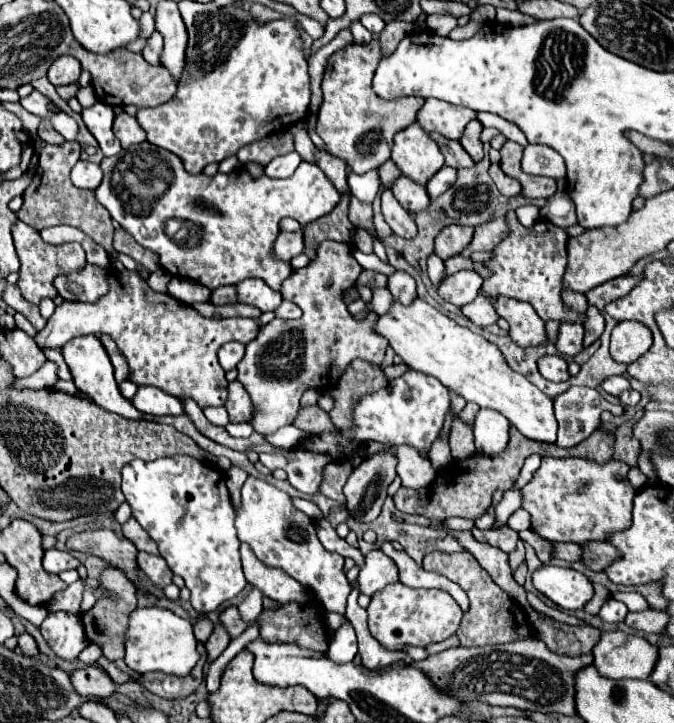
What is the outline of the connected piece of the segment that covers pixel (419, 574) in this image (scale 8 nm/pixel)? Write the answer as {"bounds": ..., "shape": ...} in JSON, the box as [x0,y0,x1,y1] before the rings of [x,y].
{"bounds":[381,542,469,612],"shape":[[[385,542],[381,546],[383,554],[387,558],[391,558],[395,562],[395,566],[399,568],[399,582],[403,582],[405,586],[411,586],[411,588],[439,588],[439,590],[445,590],[447,594],[453,596],[453,600],[461,606],[463,612],[467,612],[469,608],[469,598],[467,594],[451,580],[447,580],[445,576],[441,574],[435,574],[435,572],[427,572],[423,570],[421,566],[417,566],[403,550],[395,550],[389,542]]]}

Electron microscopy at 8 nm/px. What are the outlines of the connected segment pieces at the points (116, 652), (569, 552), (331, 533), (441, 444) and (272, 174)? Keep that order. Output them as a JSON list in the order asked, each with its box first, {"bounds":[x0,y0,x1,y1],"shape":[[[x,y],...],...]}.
[{"bounds":[81,568,137,662],"shape":[[[105,568],[101,572],[99,584],[105,590],[105,594],[95,602],[95,606],[91,610],[81,614],[81,622],[83,622],[87,640],[97,644],[103,650],[103,656],[107,660],[115,662],[115,660],[123,658],[123,632],[127,630],[129,612],[133,612],[137,608],[137,594],[135,594],[133,584],[129,580],[125,580],[125,576],[115,568]]]},{"bounds":[553,544,581,562],"shape":[[[553,544],[553,556],[567,560],[567,562],[579,562],[581,560],[581,546],[579,544]]]},{"bounds":[315,518,363,566],"shape":[[[325,518],[317,520],[315,528],[317,528],[317,538],[319,538],[319,542],[323,544],[323,548],[330,552],[337,552],[345,558],[352,558],[355,560],[357,566],[363,566],[363,556],[361,556],[361,552],[359,552],[357,548],[351,548],[345,540],[341,540],[341,538],[337,536],[335,528],[329,524],[329,520],[325,520]]]},{"bounds":[429,436,453,470],"shape":[[[439,436],[435,440],[435,444],[431,446],[431,456],[429,456],[431,464],[435,470],[443,468],[443,464],[449,464],[453,458],[451,458],[451,452],[449,452],[449,436]]]},{"bounds":[265,152,301,178],"shape":[[[297,152],[277,156],[265,166],[265,174],[269,178],[289,178],[295,172],[295,168],[299,166],[299,162],[301,162],[301,156]]]}]

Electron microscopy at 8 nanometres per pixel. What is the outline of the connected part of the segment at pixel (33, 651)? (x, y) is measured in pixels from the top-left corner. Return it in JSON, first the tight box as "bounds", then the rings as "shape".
{"bounds":[19,632,37,656],"shape":[[[27,632],[19,636],[19,648],[21,648],[21,652],[27,654],[27,656],[37,656],[37,644],[35,644],[33,636],[29,636]]]}

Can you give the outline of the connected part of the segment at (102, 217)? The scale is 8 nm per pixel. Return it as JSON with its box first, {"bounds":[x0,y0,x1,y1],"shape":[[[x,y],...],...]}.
{"bounds":[15,142,117,262],"shape":[[[37,142],[37,144],[41,150],[39,152],[39,168],[37,168],[33,182],[29,184],[29,188],[23,194],[23,206],[19,212],[15,212],[15,216],[39,232],[43,228],[57,226],[57,224],[75,226],[75,228],[83,230],[87,236],[91,236],[97,244],[101,244],[111,262],[117,260],[117,252],[113,248],[111,216],[107,216],[107,210],[101,204],[97,204],[97,200],[93,198],[95,194],[91,190],[75,188],[69,178],[71,168],[77,164],[77,160],[81,156],[79,144],[77,142],[65,142],[61,146],[53,146],[47,142]]]}

